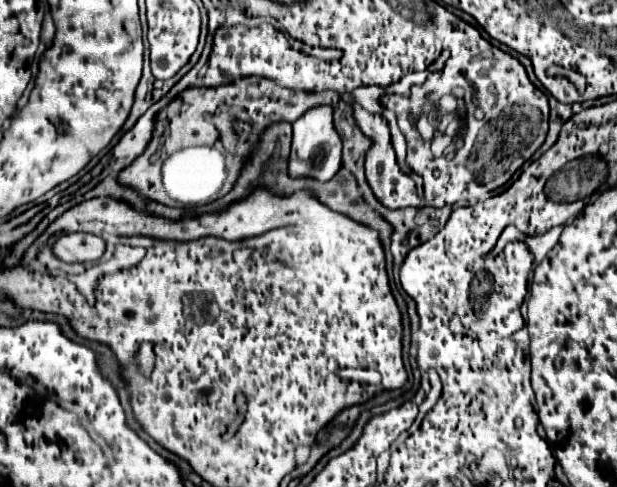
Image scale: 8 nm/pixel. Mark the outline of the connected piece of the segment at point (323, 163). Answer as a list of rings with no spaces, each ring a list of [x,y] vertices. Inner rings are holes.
[[[319,106],[309,112],[305,112],[297,124],[293,124],[293,144],[291,144],[291,156],[289,156],[289,178],[313,178],[319,182],[331,180],[341,166],[341,138],[333,128],[329,106]]]

